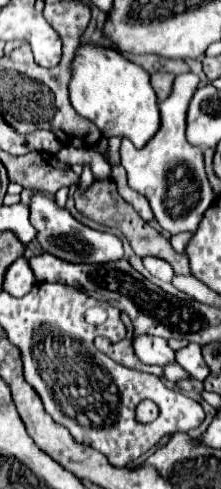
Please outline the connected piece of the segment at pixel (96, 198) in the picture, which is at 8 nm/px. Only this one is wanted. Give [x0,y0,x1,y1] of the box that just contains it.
[75,178,191,274]

